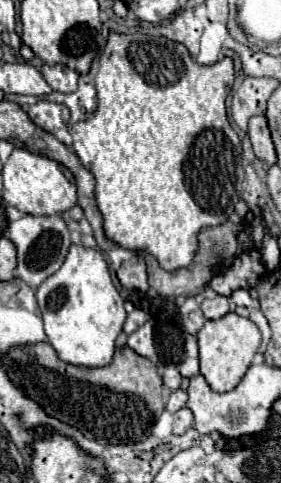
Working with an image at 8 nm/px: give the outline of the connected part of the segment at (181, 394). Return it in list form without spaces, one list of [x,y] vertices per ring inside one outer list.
[[[174,390],[174,392],[170,394],[168,402],[166,402],[166,410],[168,410],[168,412],[176,412],[176,410],[184,408],[186,400],[188,400],[188,392],[186,392],[186,390]]]

